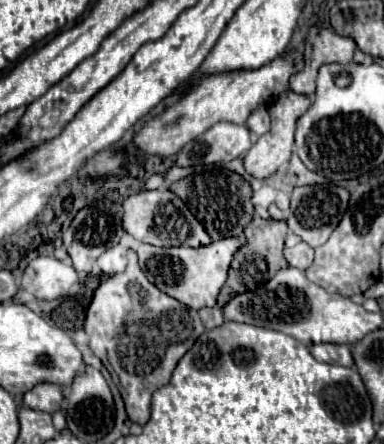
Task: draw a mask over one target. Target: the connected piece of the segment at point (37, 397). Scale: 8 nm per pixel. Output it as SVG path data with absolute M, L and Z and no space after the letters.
M39 383L31 391L25 393L23 403L37 411L55 413L55 411L59 411L59 407L63 403L63 387L59 387L55 383Z

